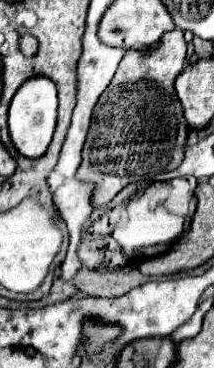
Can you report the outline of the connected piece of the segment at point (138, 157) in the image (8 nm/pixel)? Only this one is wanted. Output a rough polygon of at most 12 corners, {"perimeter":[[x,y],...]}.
{"perimeter":[[183,31],[129,49],[95,105],[93,207],[173,171],[189,127]]}

